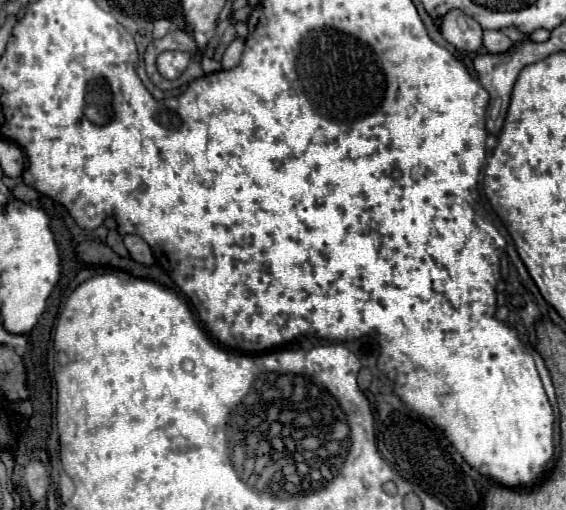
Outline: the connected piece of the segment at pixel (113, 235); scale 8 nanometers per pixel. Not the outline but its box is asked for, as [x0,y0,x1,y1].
[106,231,128,257]

